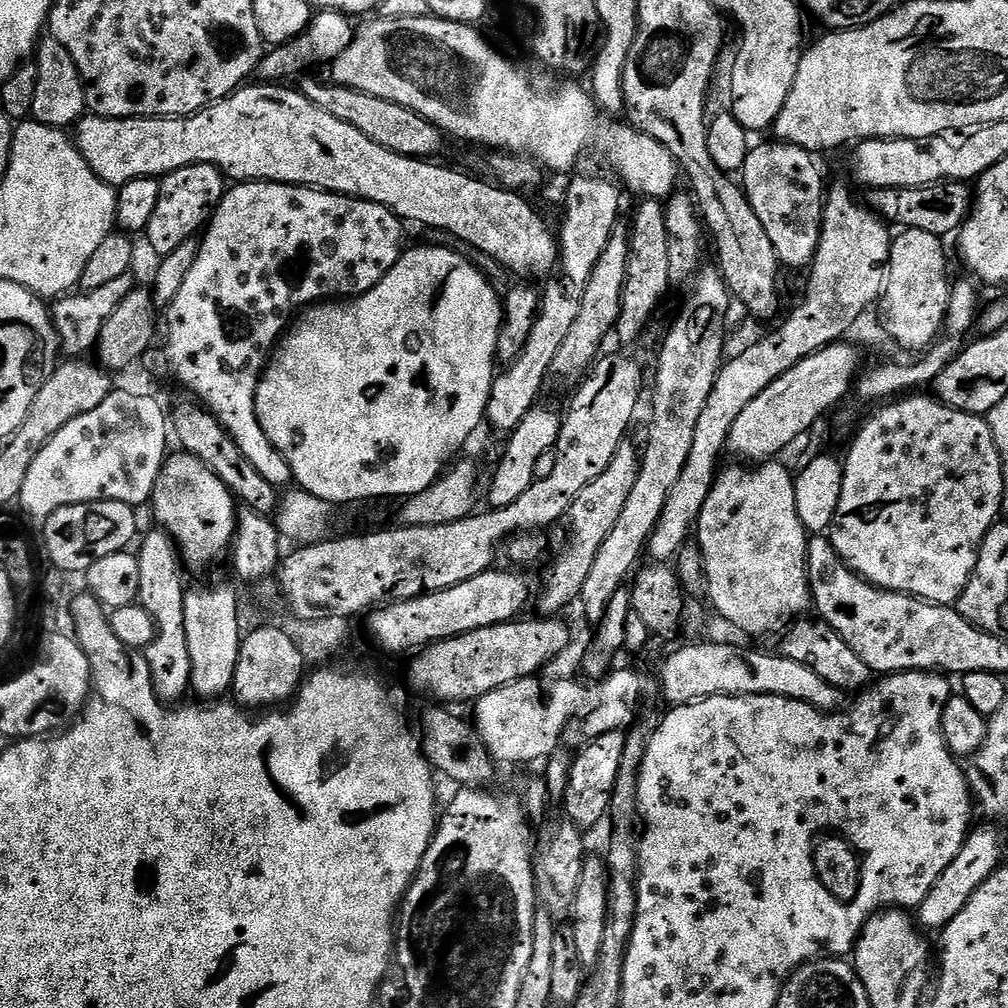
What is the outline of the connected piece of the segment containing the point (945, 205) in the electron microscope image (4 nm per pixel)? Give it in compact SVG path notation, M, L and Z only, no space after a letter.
M945 180L943 184L927 184L913 188L877 188L867 193L866 203L881 220L889 225L901 224L901 229L926 230L941 238L955 233L972 211L974 192L967 183Z

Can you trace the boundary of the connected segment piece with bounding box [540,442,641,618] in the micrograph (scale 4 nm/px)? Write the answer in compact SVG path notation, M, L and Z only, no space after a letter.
M626 442L622 446L618 446L618 451L614 453L614 459L611 460L610 466L606 470L602 470L602 474L598 474L598 478L594 478L594 482L590 482L590 486L586 486L586 490L582 490L582 494L578 494L578 498L574 498L572 509L566 517L566 525L572 533L568 536L568 541L564 544L564 549L560 552L560 557L552 564L552 573L544 580L544 593L540 596L540 608L545 617L552 618L567 606L568 603L579 601L582 586L586 586L586 578L590 578L590 570L594 567L594 558L598 558L598 550L602 550L602 542L606 542L606 534L610 534L610 530L614 530L618 517L622 515L622 506L626 506L626 498L630 498L630 490L634 490L634 482L640 473L641 453L638 448L632 445L632 442Z

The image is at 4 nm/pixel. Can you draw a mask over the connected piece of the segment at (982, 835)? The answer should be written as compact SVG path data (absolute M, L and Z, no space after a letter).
M973 827L964 839L962 850L958 850L954 862L950 862L950 866L946 866L946 870L942 870L938 882L934 882L930 894L926 894L926 898L920 903L919 927L924 930L929 930L928 928L943 930L957 916L958 910L962 910L962 906L966 906L966 902L970 902L974 890L978 890L978 886L982 886L982 882L986 882L986 878L995 874L1001 864L999 834L992 828Z

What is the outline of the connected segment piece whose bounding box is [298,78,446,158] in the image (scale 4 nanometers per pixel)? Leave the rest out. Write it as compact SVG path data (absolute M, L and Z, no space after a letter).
M312 78L301 79L298 84L298 91L307 100L314 102L314 106L326 110L326 114L334 114L334 118L342 118L342 122L350 122L350 126L354 126L354 130L362 130L362 134L366 134L366 138L374 138L374 142L378 142L378 146L386 146L386 150L394 150L403 156L432 158L435 157L435 152L443 146L444 140L446 141L445 133L441 132L439 128L435 128L426 118L422 118L418 114L406 110L406 106L398 106L386 98L374 98L374 94L366 94L353 88L344 88L340 84L333 84L331 82L323 84L320 80L308 79Z

